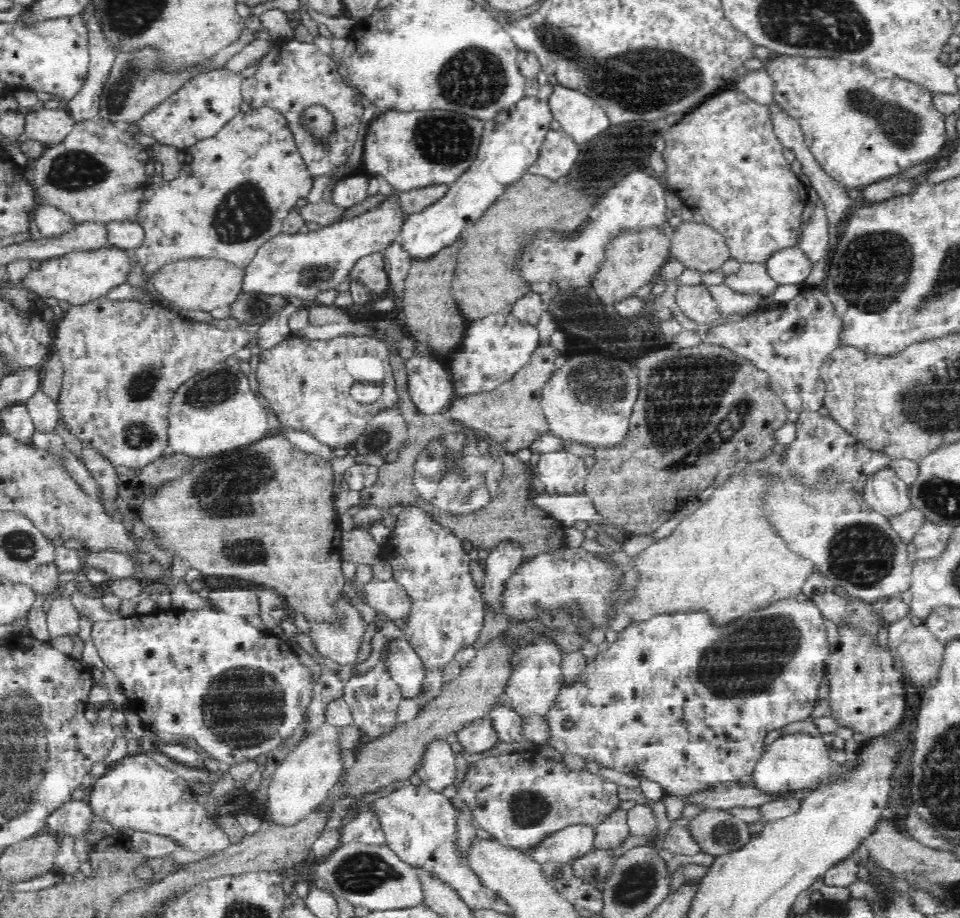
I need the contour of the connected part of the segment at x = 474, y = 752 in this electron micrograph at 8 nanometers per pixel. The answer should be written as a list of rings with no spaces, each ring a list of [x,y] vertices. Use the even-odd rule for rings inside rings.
[[[487,716],[473,720],[462,730],[458,730],[457,735],[457,743],[462,746],[463,754],[470,758],[482,757],[488,749],[500,742]]]

